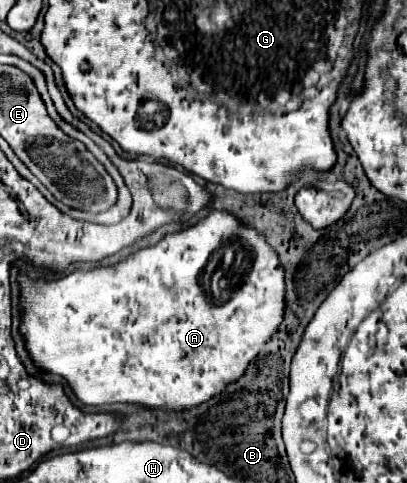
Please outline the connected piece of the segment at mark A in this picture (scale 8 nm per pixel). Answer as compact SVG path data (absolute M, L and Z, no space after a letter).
M211 211L199 225L175 231L165 235L155 247L147 247L143 251L133 253L123 263L91 269L91 271L73 271L71 275L45 281L45 279L29 279L27 275L19 275L21 283L21 333L27 339L27 349L35 365L45 371L51 371L69 381L75 395L85 405L113 405L113 403L139 403L145 407L165 407L165 409L189 409L197 403L209 401L209 397L217 395L229 381L237 381L237 377L245 371L245 365L259 353L261 345L269 341L269 337L277 331L277 325L283 321L285 293L283 293L283 269L277 261L277 255L269 249L263 235L257 231L243 231L241 223L229 215L227 211Z

